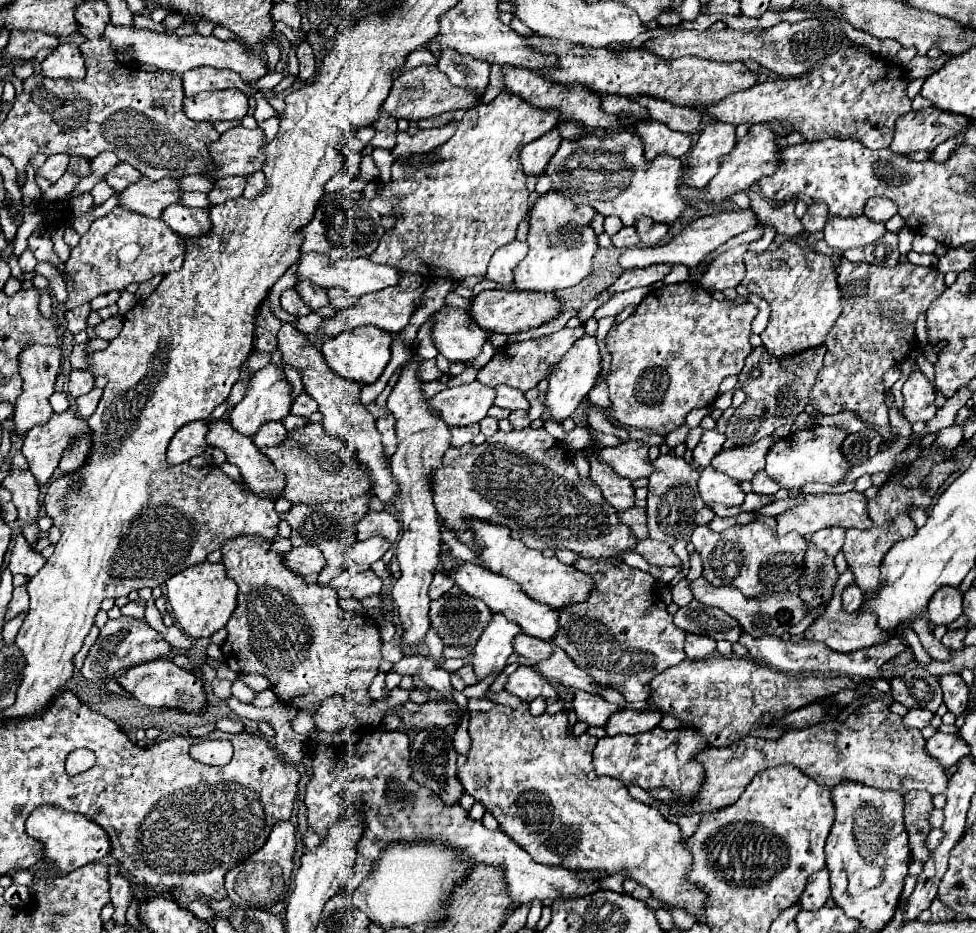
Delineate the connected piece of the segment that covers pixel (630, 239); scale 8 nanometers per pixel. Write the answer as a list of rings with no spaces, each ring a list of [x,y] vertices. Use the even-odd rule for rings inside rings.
[[[623,227],[617,235],[611,237],[615,247],[633,247],[639,245],[639,235],[635,231],[635,227]]]

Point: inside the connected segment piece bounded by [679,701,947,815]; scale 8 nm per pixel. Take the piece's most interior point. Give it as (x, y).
(872, 746)

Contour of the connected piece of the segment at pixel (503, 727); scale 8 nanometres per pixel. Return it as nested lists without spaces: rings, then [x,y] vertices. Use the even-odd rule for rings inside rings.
[[[521,703],[515,709],[495,705],[491,711],[471,713],[469,737],[471,749],[467,753],[467,763],[457,769],[457,779],[463,789],[499,821],[499,827],[535,861],[571,869],[591,867],[591,871],[603,867],[607,875],[615,875],[625,867],[631,879],[649,887],[651,897],[671,907],[681,907],[691,915],[703,913],[703,893],[691,887],[685,879],[691,865],[691,853],[687,851],[685,841],[681,841],[677,823],[667,821],[657,807],[635,801],[627,787],[617,779],[595,773],[591,753],[597,737],[589,733],[583,733],[581,737],[571,735],[565,713],[543,713],[541,717],[533,717],[527,703]]]

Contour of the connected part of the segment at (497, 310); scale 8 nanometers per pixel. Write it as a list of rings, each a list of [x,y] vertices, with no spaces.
[[[483,291],[473,299],[473,305],[469,307],[471,317],[485,329],[495,333],[519,333],[529,331],[533,327],[541,327],[553,319],[557,319],[563,313],[563,303],[553,293],[523,293],[523,291]]]

